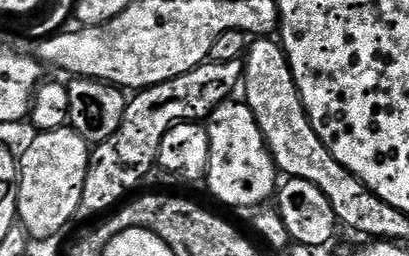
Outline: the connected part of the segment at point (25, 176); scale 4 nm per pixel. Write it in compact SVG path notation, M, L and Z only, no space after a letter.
M70 125L62 126L56 130L44 130L34 135L36 138L24 148L19 159L19 213L18 221L28 232L32 239L51 238L59 234L79 213L81 204L81 192L85 188L85 176L89 168L92 147L72 130Z

